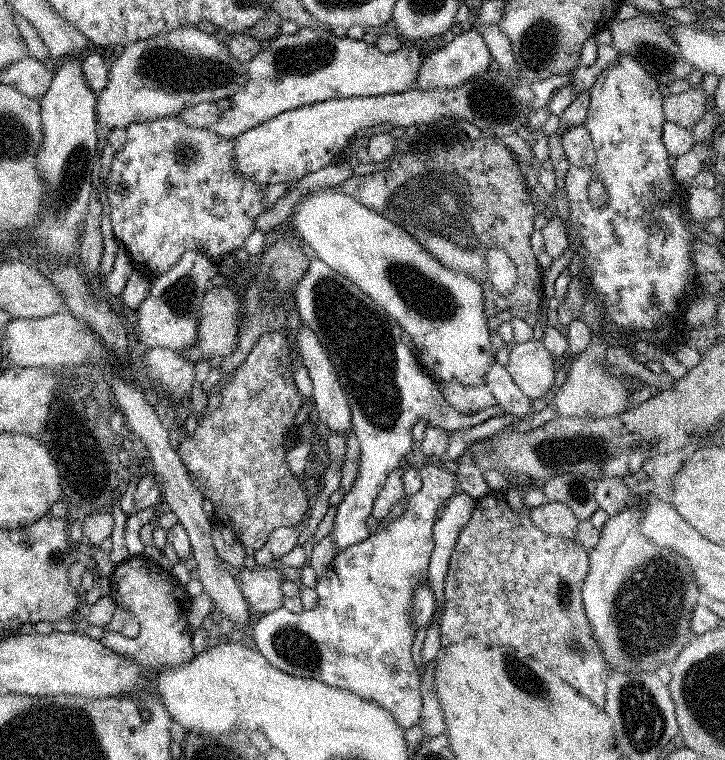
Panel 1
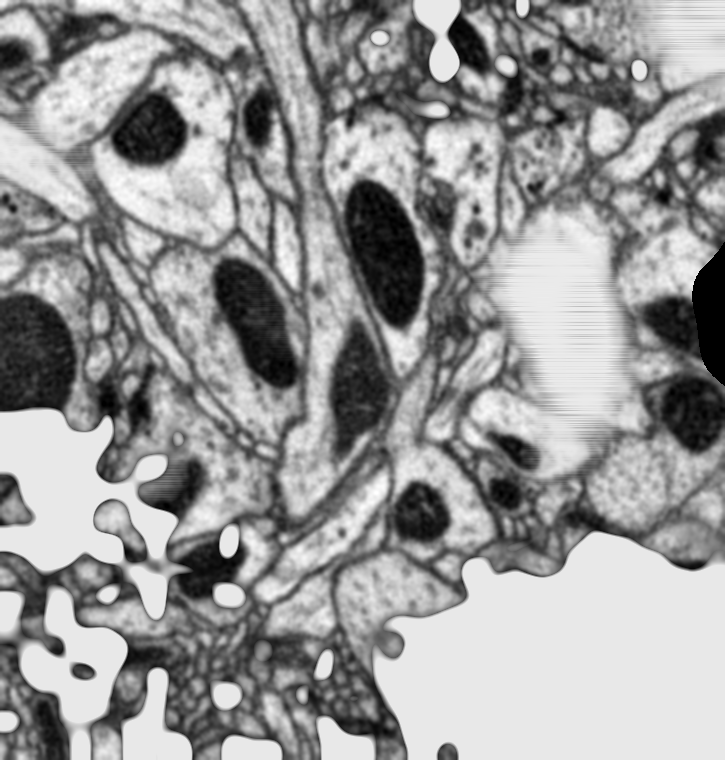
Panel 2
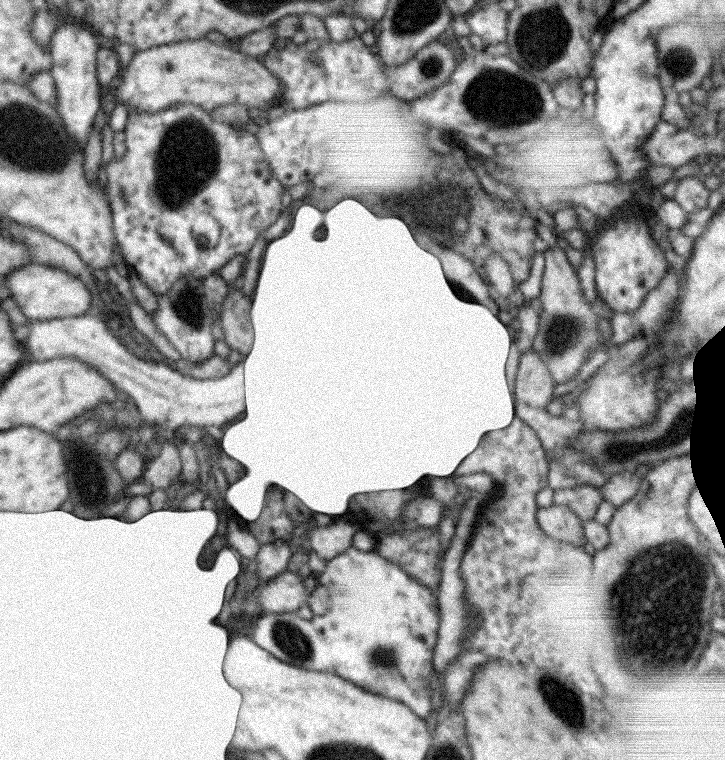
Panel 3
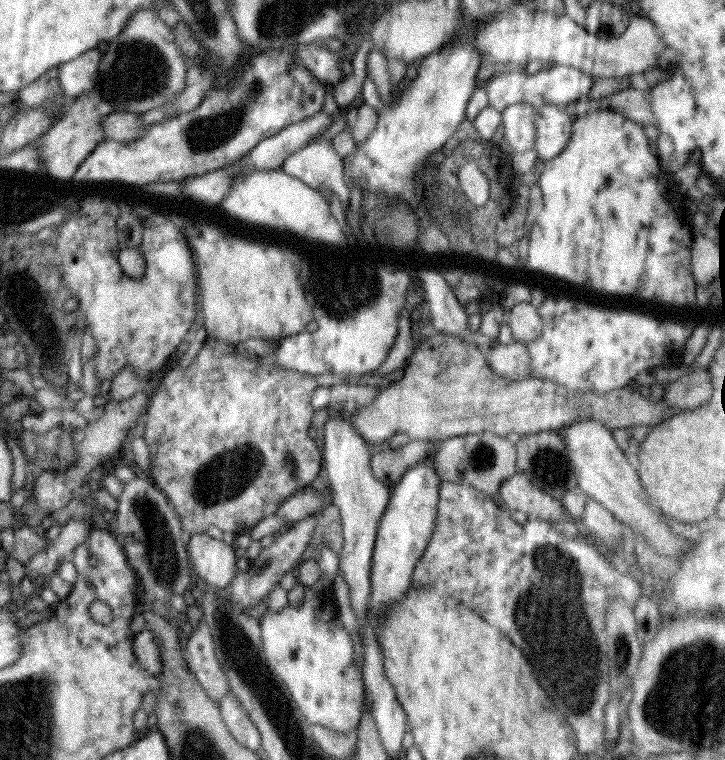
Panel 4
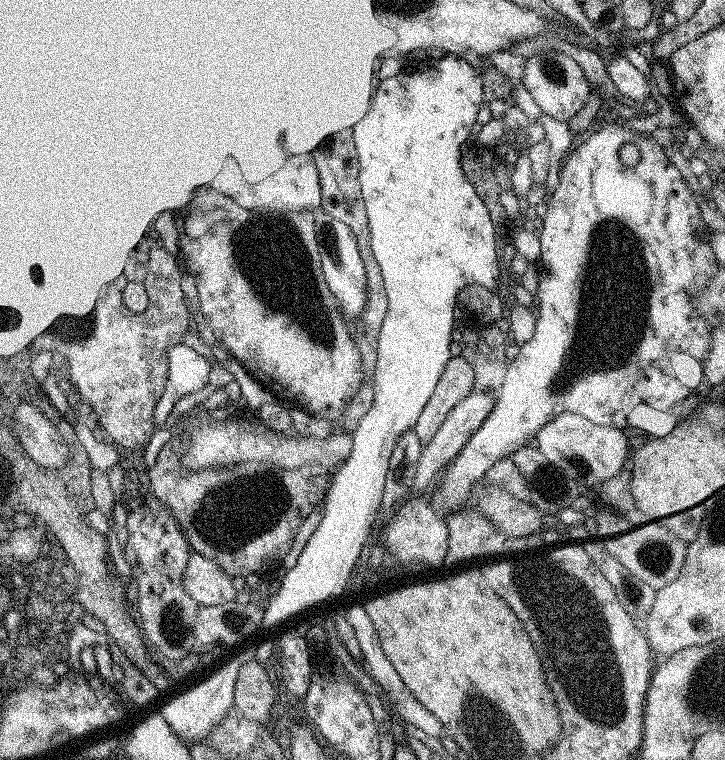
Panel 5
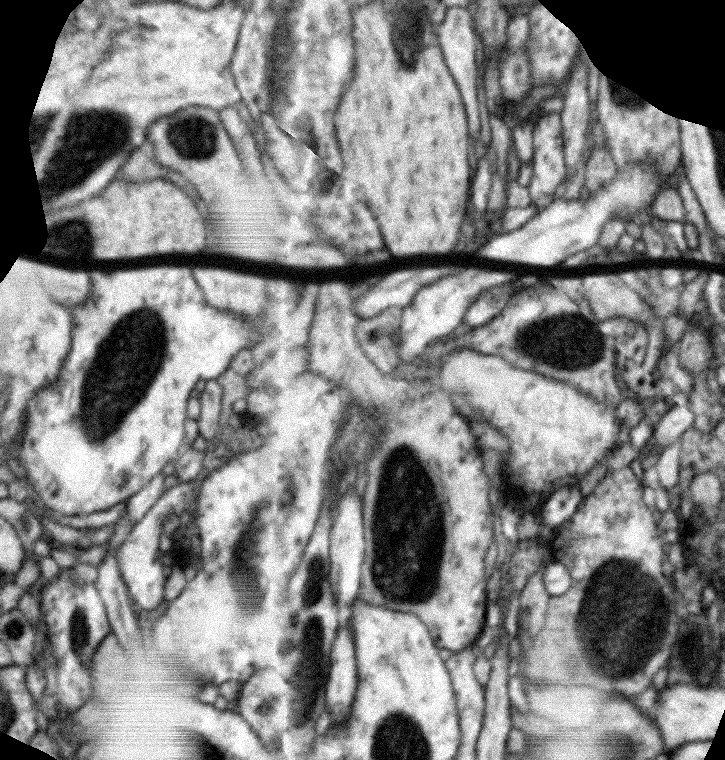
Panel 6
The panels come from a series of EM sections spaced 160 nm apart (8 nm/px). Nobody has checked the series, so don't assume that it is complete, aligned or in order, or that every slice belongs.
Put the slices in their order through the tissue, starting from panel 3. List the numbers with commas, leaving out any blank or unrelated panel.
3, 1, 4, 5, 6, 2

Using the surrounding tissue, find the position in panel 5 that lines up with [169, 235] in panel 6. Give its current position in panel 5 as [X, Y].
[649, 474]

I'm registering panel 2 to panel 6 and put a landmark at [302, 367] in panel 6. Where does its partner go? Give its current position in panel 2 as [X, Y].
[423, 403]

